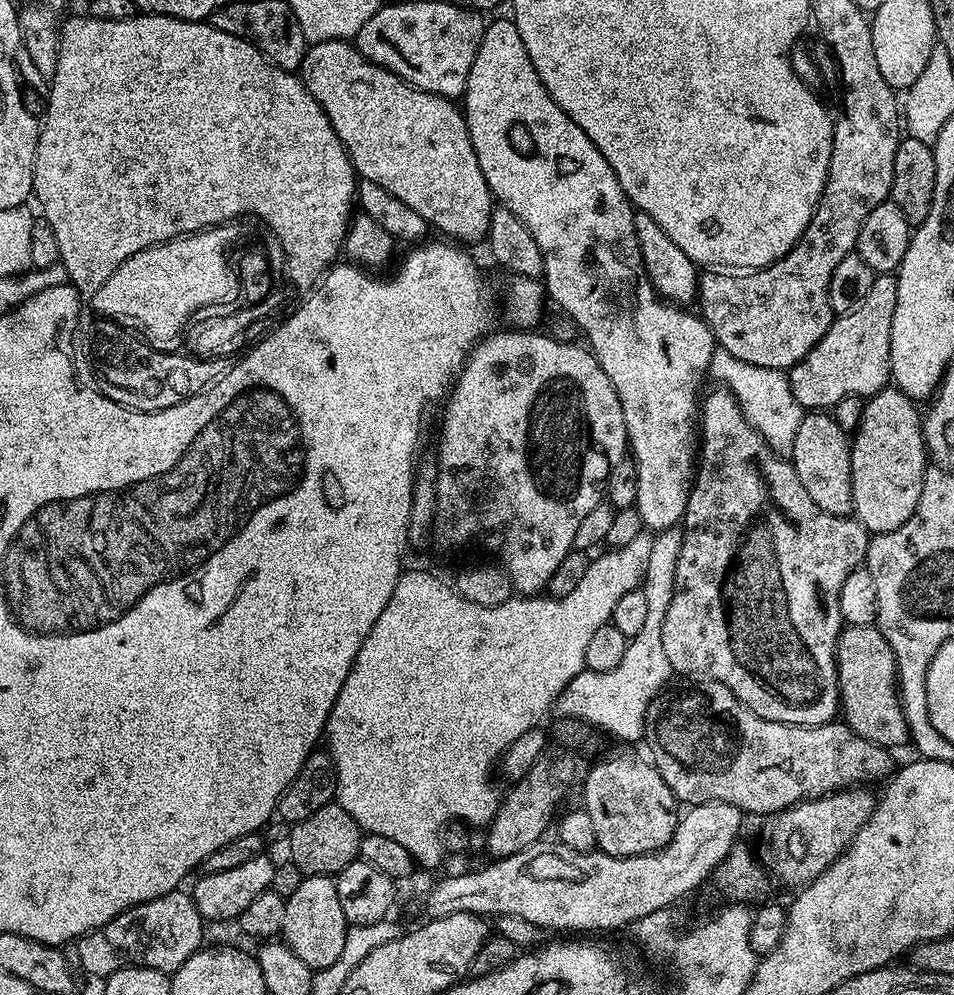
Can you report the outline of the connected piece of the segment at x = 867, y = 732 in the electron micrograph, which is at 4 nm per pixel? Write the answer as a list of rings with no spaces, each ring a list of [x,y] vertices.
[[[870,624],[847,625],[836,643],[836,669],[843,723],[854,730],[854,734],[881,744],[883,748],[897,750],[904,743],[907,745],[910,737],[904,708],[900,705],[896,659],[880,629]]]

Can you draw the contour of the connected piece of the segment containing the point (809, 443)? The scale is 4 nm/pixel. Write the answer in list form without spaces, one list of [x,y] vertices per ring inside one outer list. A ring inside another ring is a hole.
[[[824,410],[809,411],[802,418],[802,426],[798,426],[798,434],[794,434],[794,446],[790,453],[790,463],[798,474],[798,482],[810,499],[826,514],[835,516],[852,516],[852,471],[850,458],[852,446],[849,433],[838,426],[835,415]]]

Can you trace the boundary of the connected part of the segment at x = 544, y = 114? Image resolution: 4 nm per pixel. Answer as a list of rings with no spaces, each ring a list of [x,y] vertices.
[[[489,19],[485,23],[482,42],[478,46],[478,54],[474,58],[474,66],[470,66],[470,78],[466,82],[466,90],[462,97],[462,111],[470,134],[470,142],[474,146],[474,154],[478,154],[478,166],[482,166],[482,174],[486,178],[493,197],[498,201],[499,207],[510,210],[510,214],[517,216],[521,220],[522,226],[526,226],[530,230],[530,234],[534,234],[534,242],[538,242],[538,250],[542,250],[544,259],[542,283],[551,303],[553,300],[584,331],[584,336],[588,339],[587,347],[595,356],[598,366],[602,366],[606,378],[610,378],[610,382],[618,394],[618,402],[622,406],[622,418],[626,422],[630,459],[635,464],[638,474],[638,494],[634,507],[638,510],[645,529],[659,534],[665,532],[667,528],[677,527],[683,521],[686,502],[690,498],[692,481],[698,467],[700,383],[703,382],[704,376],[706,380],[709,375],[708,367],[712,361],[712,355],[718,350],[716,340],[712,337],[712,331],[708,329],[708,323],[687,307],[665,302],[652,285],[652,279],[644,270],[644,255],[638,246],[638,234],[634,230],[636,212],[629,202],[627,194],[622,190],[614,170],[610,170],[610,162],[606,162],[606,158],[602,158],[598,146],[594,146],[594,142],[590,142],[590,138],[586,138],[586,134],[565,114],[562,106],[558,106],[558,102],[554,102],[554,98],[550,98],[546,86],[542,86],[542,78],[538,78],[538,70],[534,70],[534,62],[530,62],[530,54],[526,54],[526,46],[522,46],[522,38],[511,19]]]

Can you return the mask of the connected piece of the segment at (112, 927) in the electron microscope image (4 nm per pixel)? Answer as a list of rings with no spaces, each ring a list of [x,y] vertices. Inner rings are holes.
[[[177,890],[168,892],[162,898],[154,898],[150,902],[142,902],[130,910],[115,916],[106,926],[98,926],[93,932],[87,932],[75,941],[76,956],[80,959],[80,964],[92,976],[106,978],[123,968],[149,968],[159,972],[169,974],[178,970],[186,958],[190,958],[194,953],[200,951],[204,940],[204,927],[206,921],[197,910],[196,904],[192,901],[191,895],[187,891]]]

